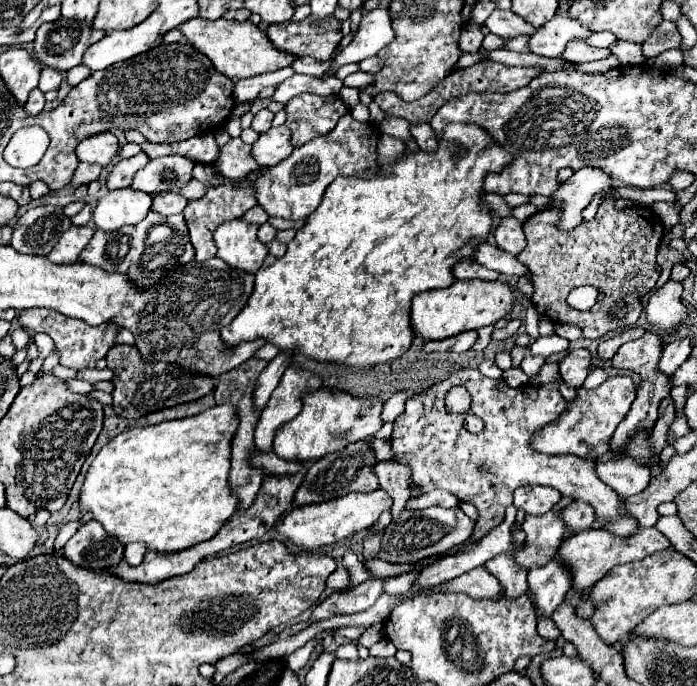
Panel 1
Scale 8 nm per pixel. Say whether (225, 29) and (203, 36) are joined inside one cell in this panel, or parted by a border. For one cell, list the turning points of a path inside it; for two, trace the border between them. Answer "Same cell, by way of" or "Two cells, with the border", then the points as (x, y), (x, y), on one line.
Same cell, by way of (213, 38)

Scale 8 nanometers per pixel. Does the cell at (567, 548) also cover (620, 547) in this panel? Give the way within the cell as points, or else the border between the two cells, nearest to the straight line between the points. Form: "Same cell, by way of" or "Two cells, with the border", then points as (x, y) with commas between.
Same cell, by way of (601, 556)

